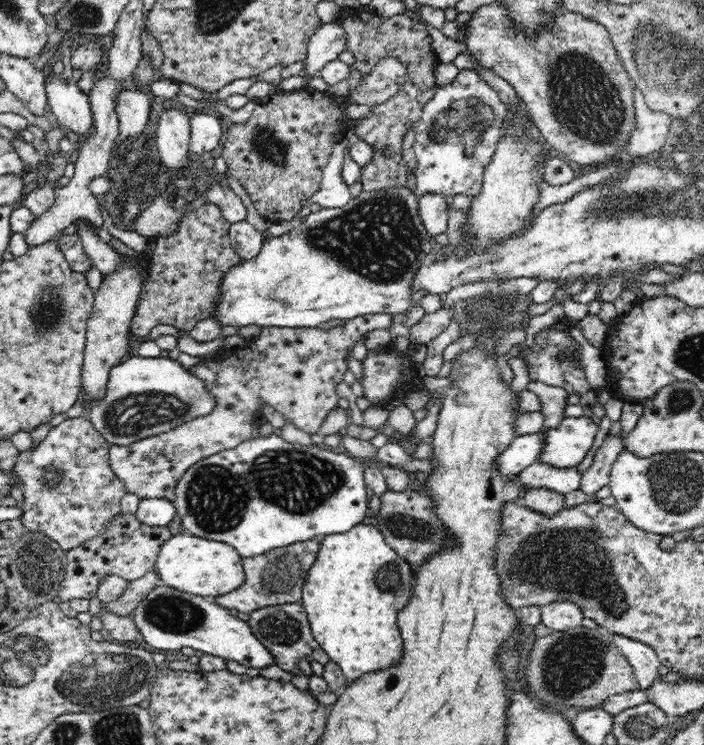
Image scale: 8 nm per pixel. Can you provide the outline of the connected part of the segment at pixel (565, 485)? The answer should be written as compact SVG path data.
M538 462L518 472L514 479L525 490L546 488L565 495L572 490L580 489L582 473L578 471L578 465L558 468L548 463Z

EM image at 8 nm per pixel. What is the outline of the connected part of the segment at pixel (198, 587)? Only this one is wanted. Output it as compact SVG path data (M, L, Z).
M183 533L166 540L155 563L161 584L176 590L206 598L235 591L246 582L242 557L230 545Z

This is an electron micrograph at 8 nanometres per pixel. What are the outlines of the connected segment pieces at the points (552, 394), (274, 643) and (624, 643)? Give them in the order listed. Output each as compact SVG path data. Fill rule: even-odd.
M530 381L526 389L540 397L540 403L542 403L540 411L545 416L542 428L558 428L564 418L564 409L568 405L569 392L559 386L548 386L548 384L538 381Z
M284 603L256 609L250 613L247 623L252 635L272 653L275 664L284 672L299 673L298 660L321 649L312 635L307 612L301 603Z
M613 634L613 644L633 666L638 688L646 690L658 678L661 662L658 655L648 645Z

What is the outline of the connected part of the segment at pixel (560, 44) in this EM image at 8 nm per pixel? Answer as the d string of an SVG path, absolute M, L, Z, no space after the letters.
M494 1L471 13L466 23L466 47L476 62L500 75L515 89L555 154L582 166L606 163L626 148L636 128L634 81L624 69L605 26L563 8L552 18L553 22L540 34L537 31L536 37L526 37L520 26L509 18L507 6Z

